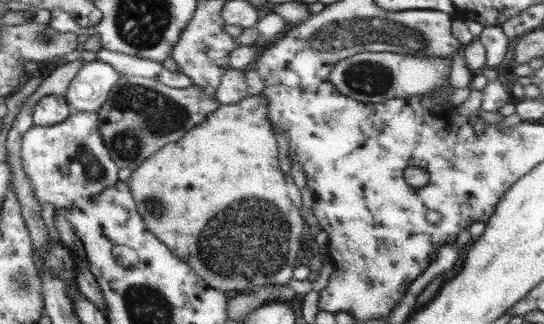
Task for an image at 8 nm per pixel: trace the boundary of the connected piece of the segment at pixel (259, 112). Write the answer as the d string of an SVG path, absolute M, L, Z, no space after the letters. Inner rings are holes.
M260 94L246 96L236 104L218 105L216 110L206 115L204 121L193 126L177 142L162 146L162 149L146 158L146 161L132 171L130 180L127 182L136 211L154 237L181 259L181 262L184 262L208 287L228 294L244 294L248 290L262 287L265 283L286 286L292 279L292 269L296 267L295 262L300 258L300 236L304 232L304 226L307 226L298 216L298 210L287 196L286 182L277 160L277 141L272 134L270 122L266 118L266 109L268 109L266 100Z

